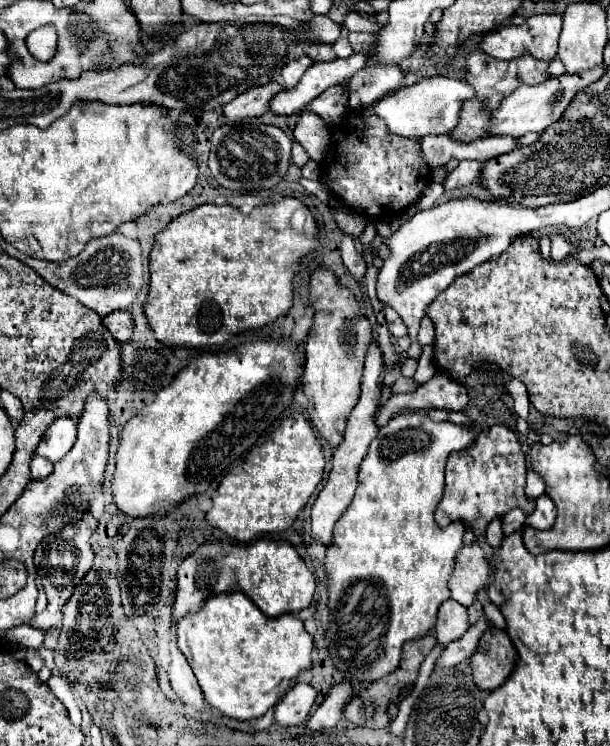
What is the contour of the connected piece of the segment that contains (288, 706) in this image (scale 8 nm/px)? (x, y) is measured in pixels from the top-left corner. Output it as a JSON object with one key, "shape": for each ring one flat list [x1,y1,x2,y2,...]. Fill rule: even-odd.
{"shape":[[299,682,295,688,283,696,283,700,275,706,275,720,281,726,299,726,307,720,311,706,317,698,317,690,311,684]]}

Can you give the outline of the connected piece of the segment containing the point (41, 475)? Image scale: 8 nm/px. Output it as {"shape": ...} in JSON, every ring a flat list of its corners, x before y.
{"shape":[[33,456,31,460,31,478,33,480,45,480,53,472,53,464,43,456]]}

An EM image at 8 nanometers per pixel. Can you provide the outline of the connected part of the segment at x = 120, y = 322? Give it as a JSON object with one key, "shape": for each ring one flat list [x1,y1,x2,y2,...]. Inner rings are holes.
{"shape":[[111,312,103,318,103,326,111,332,113,340,123,344,133,334,133,318,129,312]]}

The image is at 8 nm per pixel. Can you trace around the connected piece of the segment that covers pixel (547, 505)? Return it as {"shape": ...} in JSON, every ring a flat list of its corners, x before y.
{"shape":[[543,494,543,496,537,498,535,512,525,518,524,527,531,526,531,528,537,528,537,530,549,530,555,524,555,518,557,518,555,504,547,494]]}

